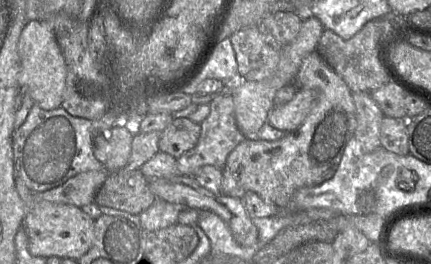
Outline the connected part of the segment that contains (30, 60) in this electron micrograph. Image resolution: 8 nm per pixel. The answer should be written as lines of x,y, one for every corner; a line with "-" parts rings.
43,20
27,22
19,38
18,50
21,59
21,70
18,77
19,87
26,87
34,104
44,110
60,107
63,102
67,66
49,24

